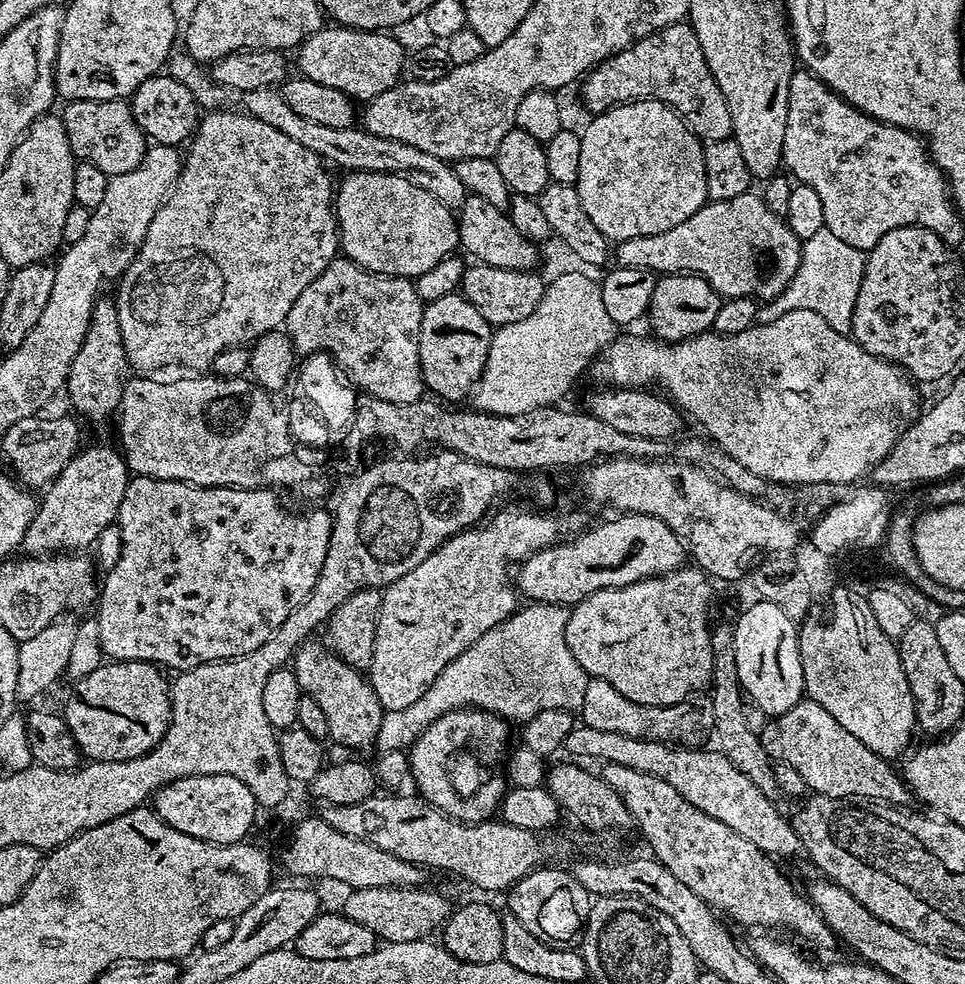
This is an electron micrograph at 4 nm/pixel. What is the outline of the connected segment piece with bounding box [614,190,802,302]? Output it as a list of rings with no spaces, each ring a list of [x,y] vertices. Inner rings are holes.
[[[749,190],[738,194],[738,198],[703,204],[686,222],[670,226],[662,234],[619,241],[614,248],[615,267],[645,268],[657,274],[691,274],[710,282],[722,298],[775,301],[792,286],[800,265],[802,242],[790,230],[788,221],[772,213],[764,199],[754,193]]]

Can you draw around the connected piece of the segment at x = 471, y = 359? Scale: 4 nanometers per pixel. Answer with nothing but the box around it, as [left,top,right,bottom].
[418,292,493,402]

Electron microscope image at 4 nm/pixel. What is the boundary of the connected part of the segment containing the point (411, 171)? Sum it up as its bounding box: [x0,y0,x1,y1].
[166,46,466,210]

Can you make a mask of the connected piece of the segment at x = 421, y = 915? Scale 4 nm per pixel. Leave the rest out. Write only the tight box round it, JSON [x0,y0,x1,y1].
[342,886,450,944]

